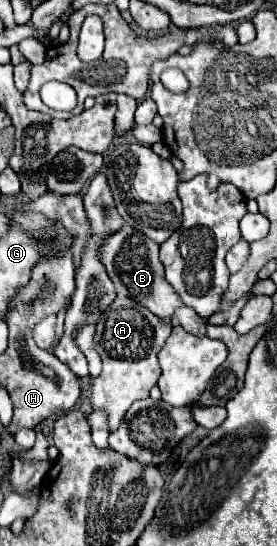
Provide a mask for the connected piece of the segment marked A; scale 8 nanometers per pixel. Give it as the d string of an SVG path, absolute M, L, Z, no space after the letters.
M117 297L115 303L103 313L99 329L93 337L95 349L103 361L101 375L93 381L93 409L101 409L107 413L109 431L117 431L125 419L127 409L139 401L149 397L149 389L157 385L159 379L159 363L157 353L167 341L173 325L171 321L163 321L161 317L153 315L149 309L131 301L131 297Z

